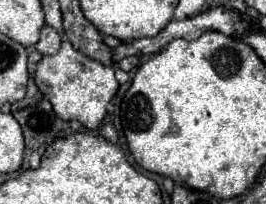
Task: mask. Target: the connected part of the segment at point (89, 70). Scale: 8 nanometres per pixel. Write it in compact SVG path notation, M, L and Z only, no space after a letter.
M62 42L62 48L52 56L42 56L36 64L36 86L48 96L54 112L62 120L78 120L88 130L96 130L106 116L106 106L118 90L114 68L88 58L86 54L72 48L70 42Z

